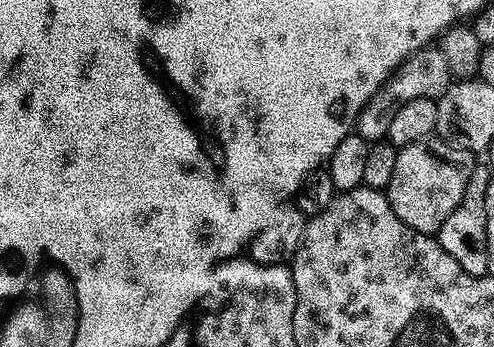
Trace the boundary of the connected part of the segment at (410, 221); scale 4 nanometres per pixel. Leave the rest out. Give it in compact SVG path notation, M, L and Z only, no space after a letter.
M429 137L399 148L394 161L394 174L390 176L390 185L386 189L390 209L410 229L423 235L435 236L440 230L442 221L458 209L462 193L466 193L466 181L478 165L475 154L461 147L453 147L439 137Z

